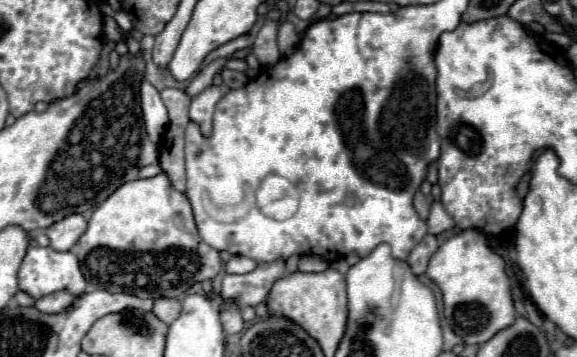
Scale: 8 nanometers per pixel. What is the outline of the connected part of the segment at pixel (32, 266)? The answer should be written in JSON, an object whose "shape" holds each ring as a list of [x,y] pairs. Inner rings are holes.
{"shape":[[[32,245],[22,261],[22,267],[20,267],[20,273],[18,273],[18,287],[32,295],[34,299],[38,297],[44,297],[44,295],[50,295],[54,291],[68,291],[72,295],[82,295],[86,291],[86,279],[84,275],[80,273],[80,265],[76,261],[76,255],[66,251],[66,253],[58,253],[54,251],[52,247],[36,247]]]}

